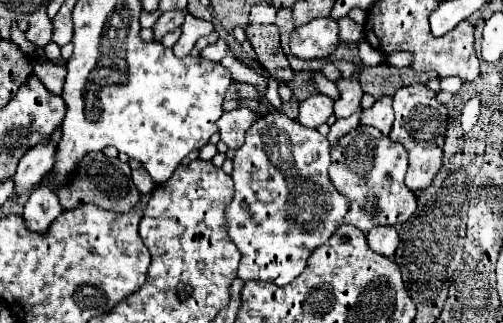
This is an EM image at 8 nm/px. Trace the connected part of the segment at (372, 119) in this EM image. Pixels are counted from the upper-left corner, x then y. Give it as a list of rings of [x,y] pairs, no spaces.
[[[380,98],[380,100],[376,100],[370,108],[366,108],[362,112],[362,118],[360,118],[360,124],[374,126],[374,128],[378,128],[384,134],[390,132],[392,122],[394,122],[392,98]]]

